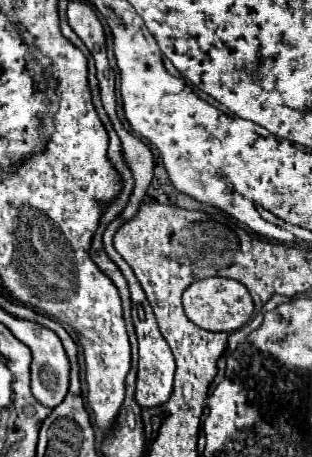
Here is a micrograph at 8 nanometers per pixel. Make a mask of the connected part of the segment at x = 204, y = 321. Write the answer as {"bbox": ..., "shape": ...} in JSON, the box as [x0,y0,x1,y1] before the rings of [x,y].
{"bbox":[182,277,254,333],"shape":[[[212,277],[192,283],[182,295],[182,304],[188,319],[198,327],[208,331],[226,331],[226,333],[240,329],[254,311],[254,303],[248,289],[242,283],[226,277]]]}

